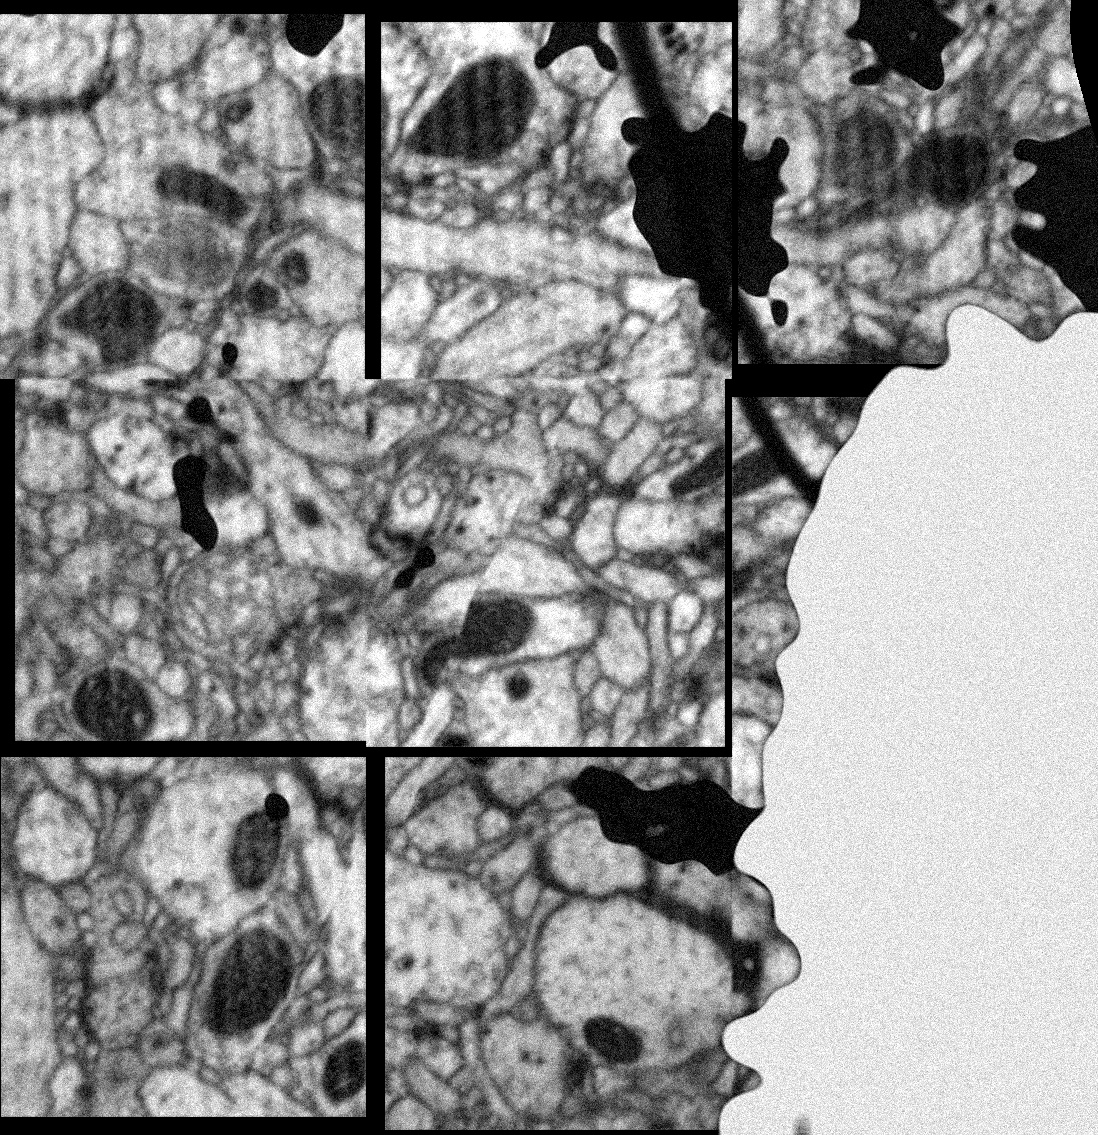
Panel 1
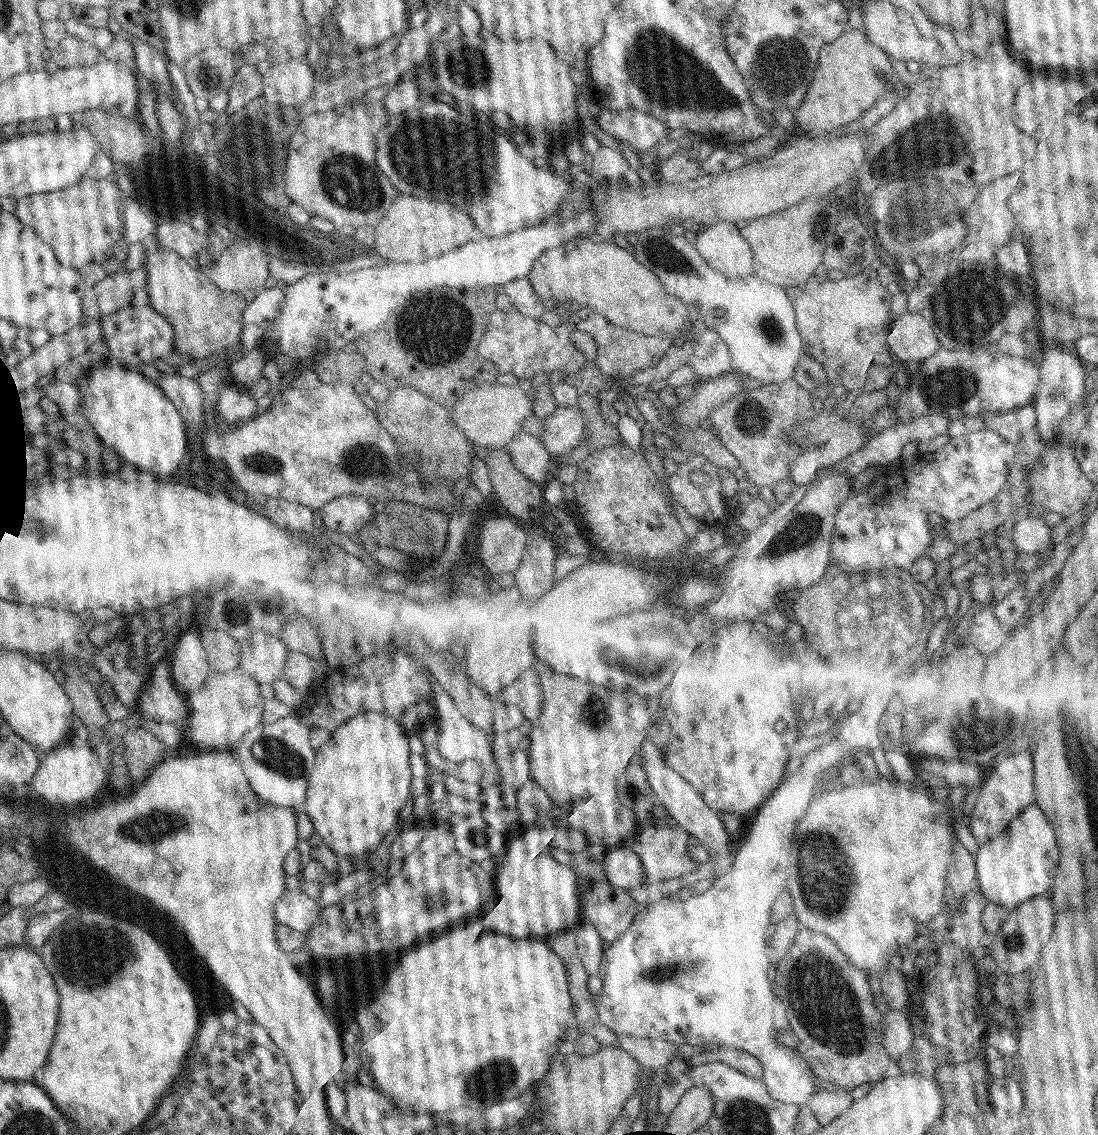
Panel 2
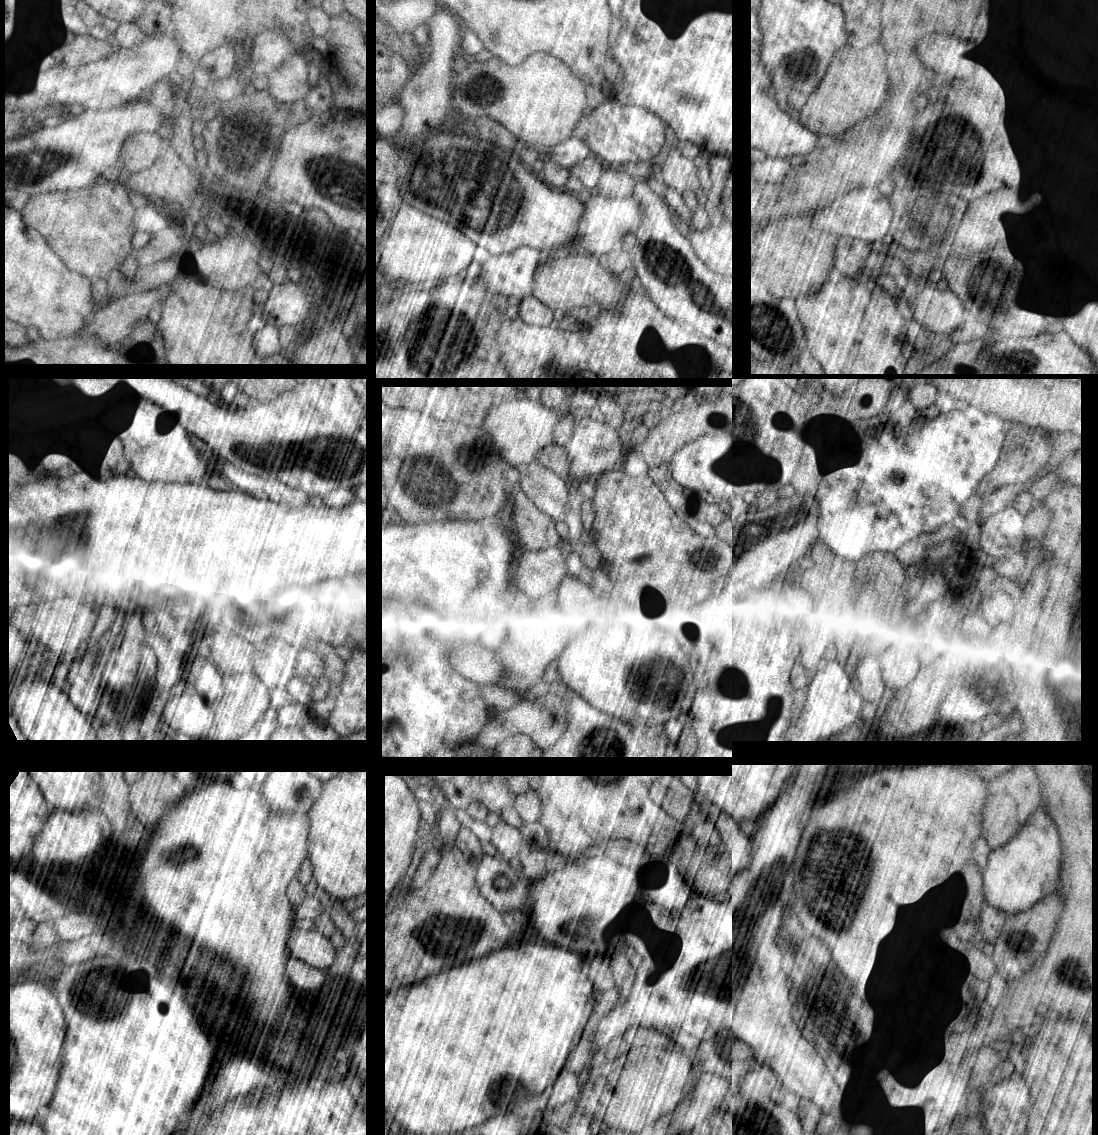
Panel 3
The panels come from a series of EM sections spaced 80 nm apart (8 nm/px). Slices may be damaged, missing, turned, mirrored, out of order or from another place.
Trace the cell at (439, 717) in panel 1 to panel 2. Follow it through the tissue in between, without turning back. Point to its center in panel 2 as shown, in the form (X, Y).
(699, 820)

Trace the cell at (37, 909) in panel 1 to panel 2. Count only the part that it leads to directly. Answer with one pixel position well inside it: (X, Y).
(1026, 928)

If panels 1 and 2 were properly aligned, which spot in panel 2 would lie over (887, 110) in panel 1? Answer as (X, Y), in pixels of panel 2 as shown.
(229, 122)

